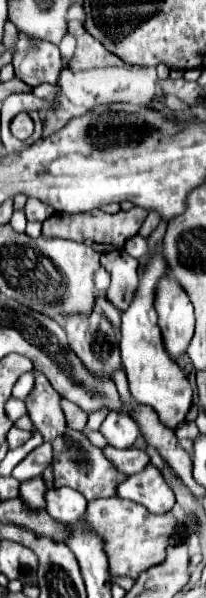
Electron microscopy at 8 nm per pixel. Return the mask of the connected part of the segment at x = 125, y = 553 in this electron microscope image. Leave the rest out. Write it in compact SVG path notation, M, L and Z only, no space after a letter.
M119 497L89 501L85 509L85 521L87 527L103 539L111 577L127 575L133 579L137 579L139 573L151 565L159 565L159 561L163 561L167 537L171 537L179 527L179 521L171 513L153 515L143 505Z

